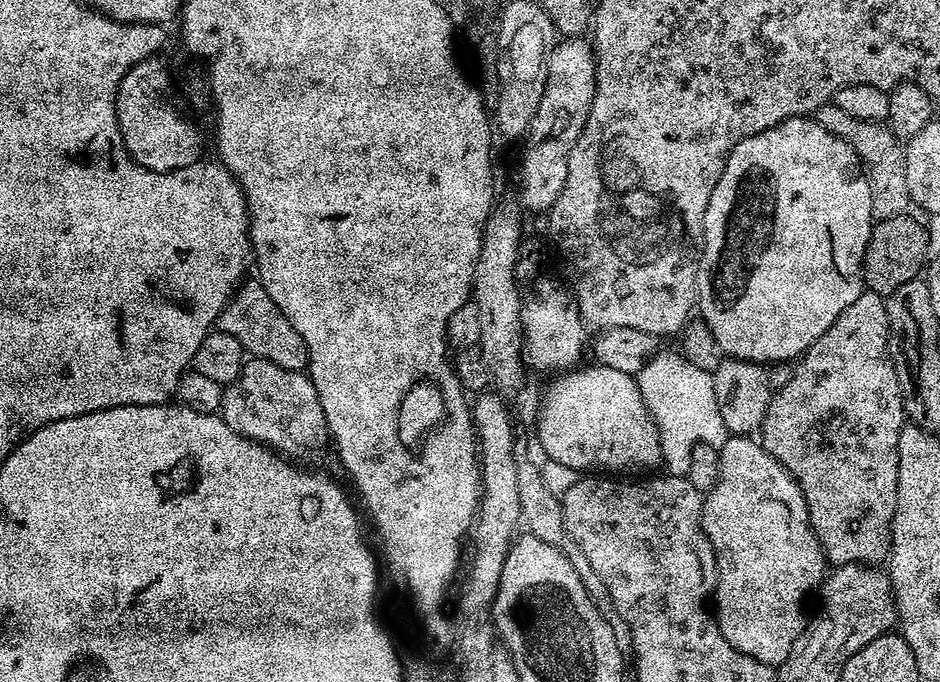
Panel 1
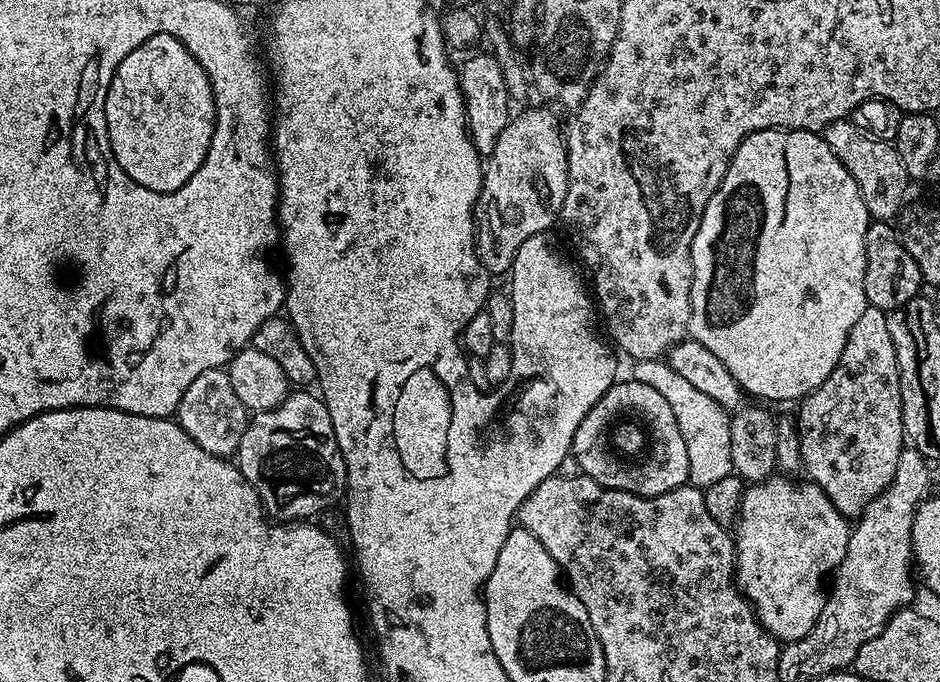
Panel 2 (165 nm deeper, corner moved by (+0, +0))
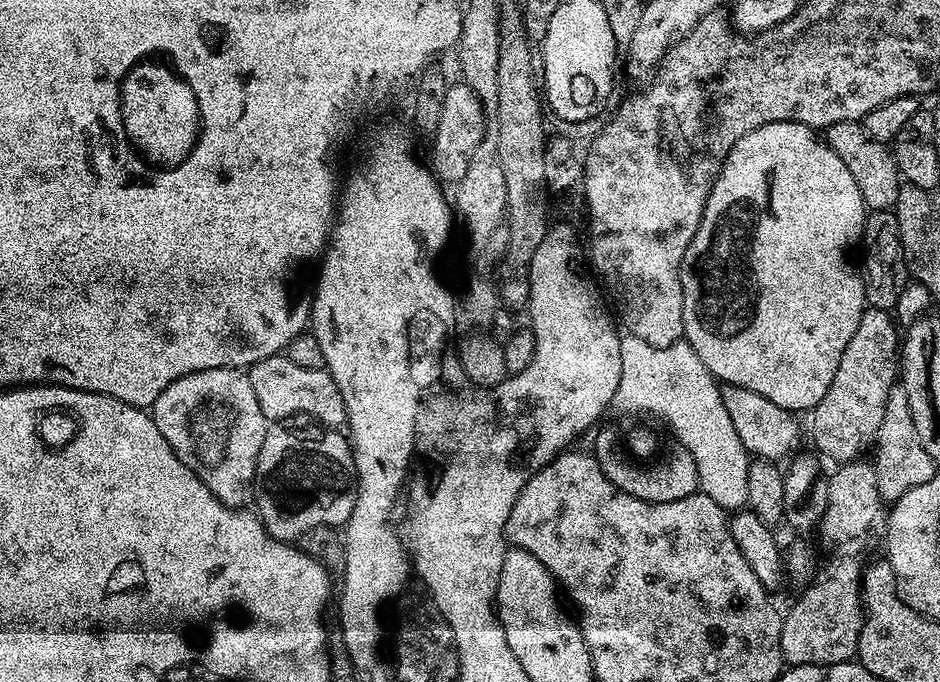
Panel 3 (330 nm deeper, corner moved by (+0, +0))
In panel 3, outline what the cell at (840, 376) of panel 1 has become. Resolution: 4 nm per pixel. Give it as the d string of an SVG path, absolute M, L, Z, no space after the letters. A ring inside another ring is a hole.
M865 307L858 322L858 330L854 330L854 338L846 342L846 350L842 350L842 362L838 362L838 371L834 373L834 382L830 382L826 394L822 394L822 402L818 402L810 412L812 440L817 448L815 451L825 461L837 460L835 463L840 466L849 464L852 460L861 459L865 455L864 451L867 448L869 451L875 445L890 390L898 382L898 357L902 336L899 331L896 333L896 328L898 329L897 321L885 309Z

